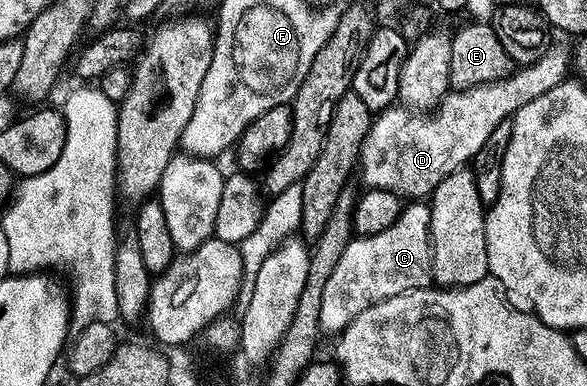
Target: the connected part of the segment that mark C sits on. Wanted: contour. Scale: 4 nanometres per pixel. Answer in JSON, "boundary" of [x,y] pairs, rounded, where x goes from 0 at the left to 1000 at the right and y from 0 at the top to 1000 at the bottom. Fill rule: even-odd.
{"boundary":[[[690,528],[681,565],[658,598],[596,624],[550,756],[545,847],[554,865],[578,868],[624,795],[685,754],[721,749],[736,728],[736,622],[729,596],[736,547],[719,528]]]}

